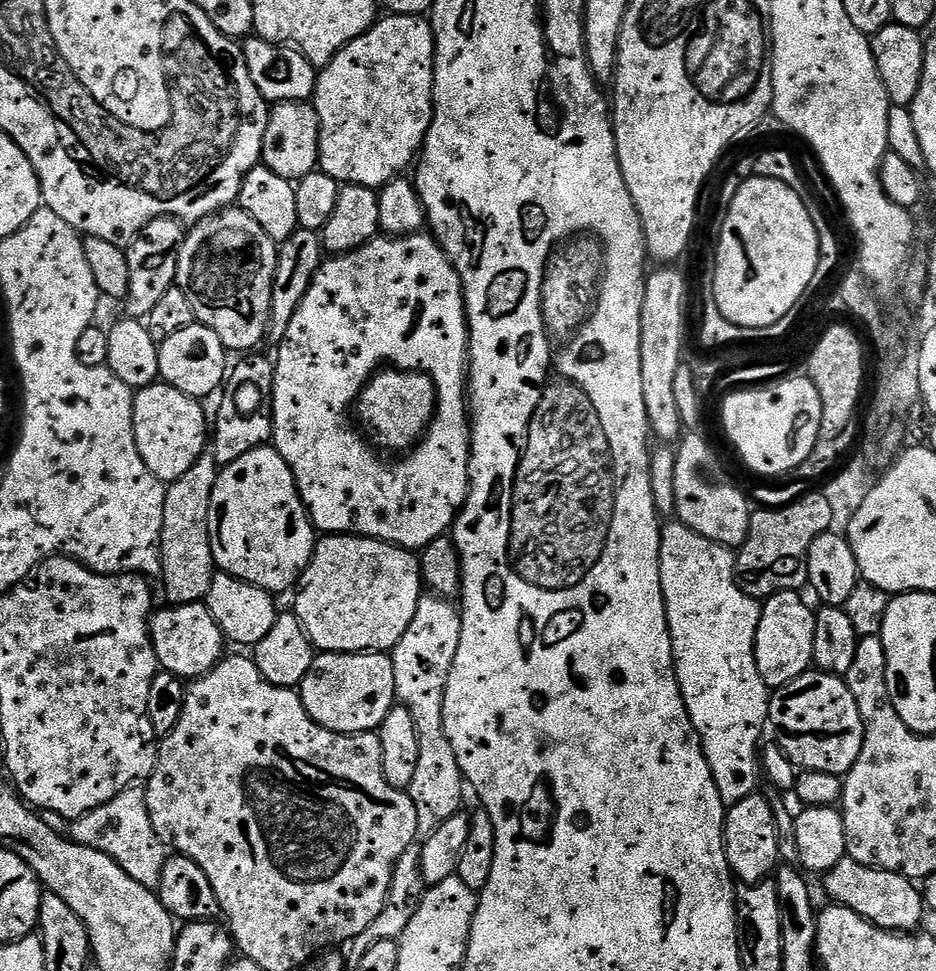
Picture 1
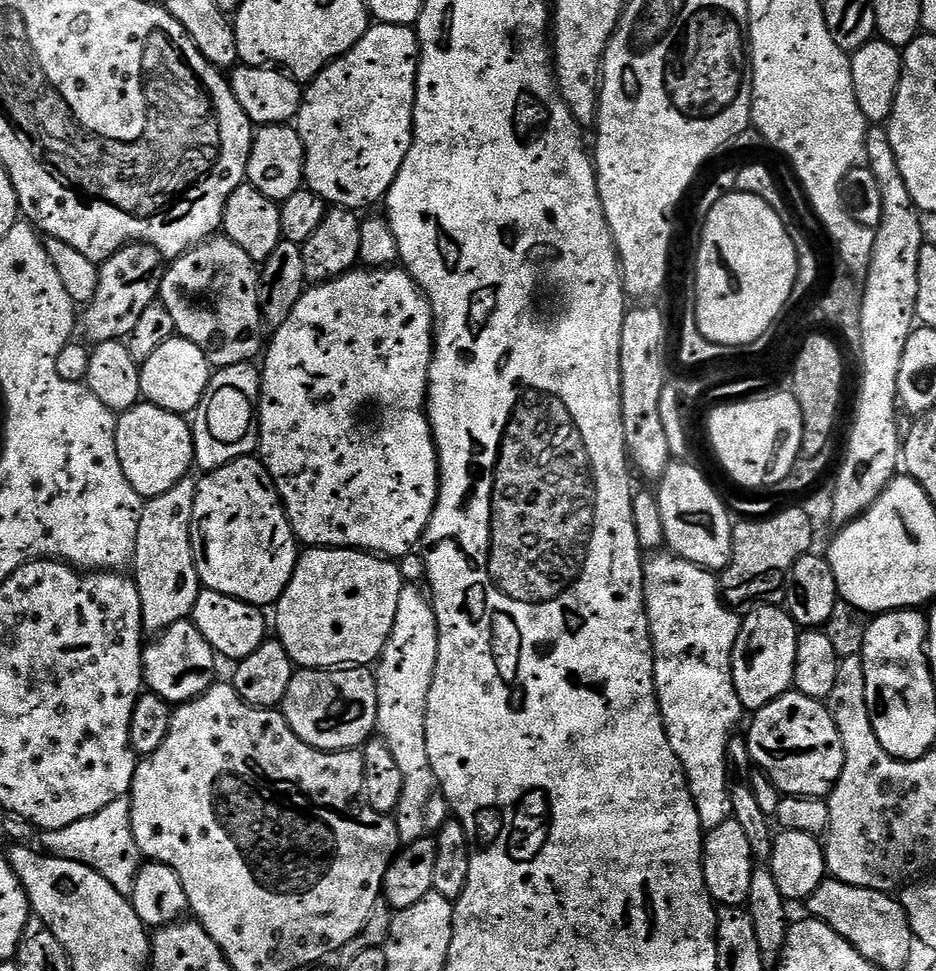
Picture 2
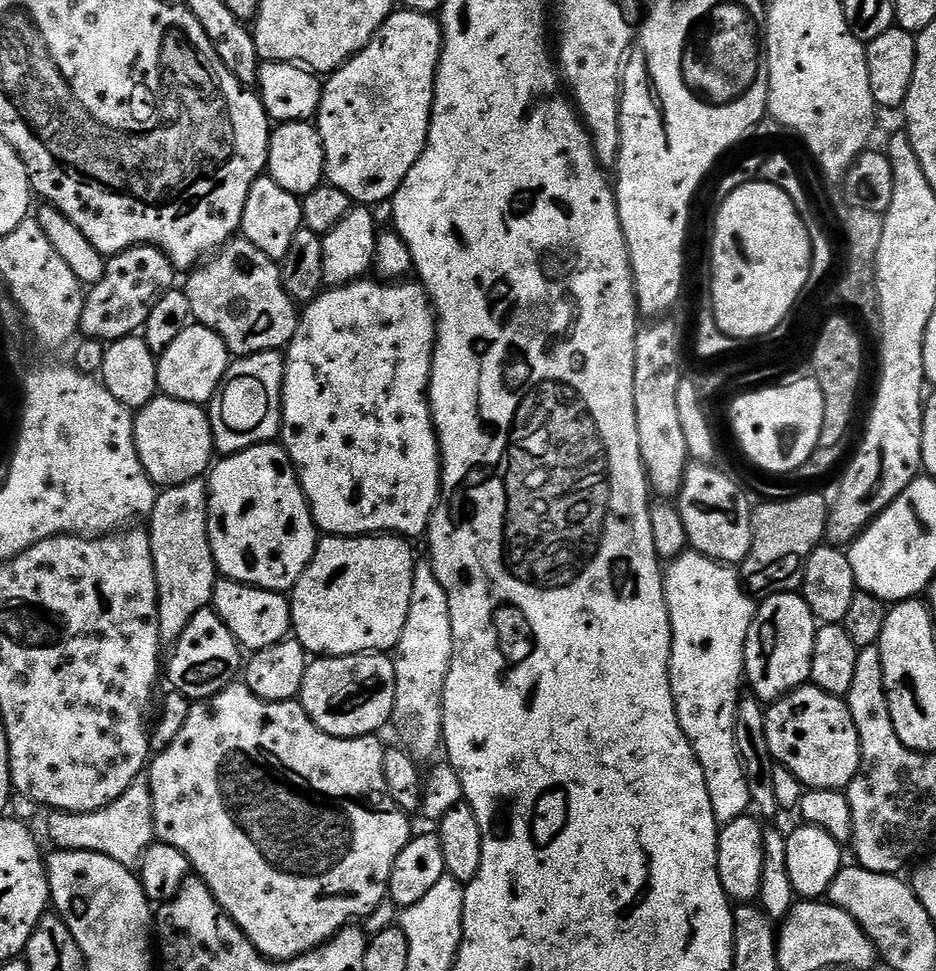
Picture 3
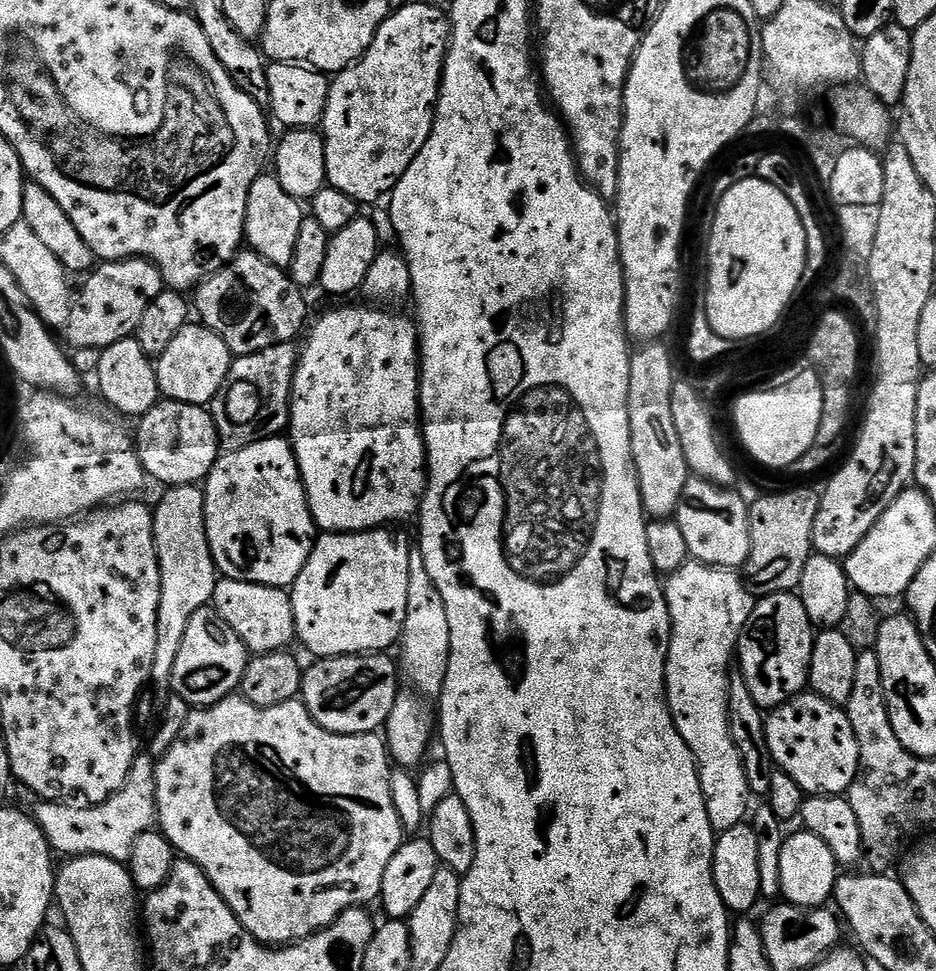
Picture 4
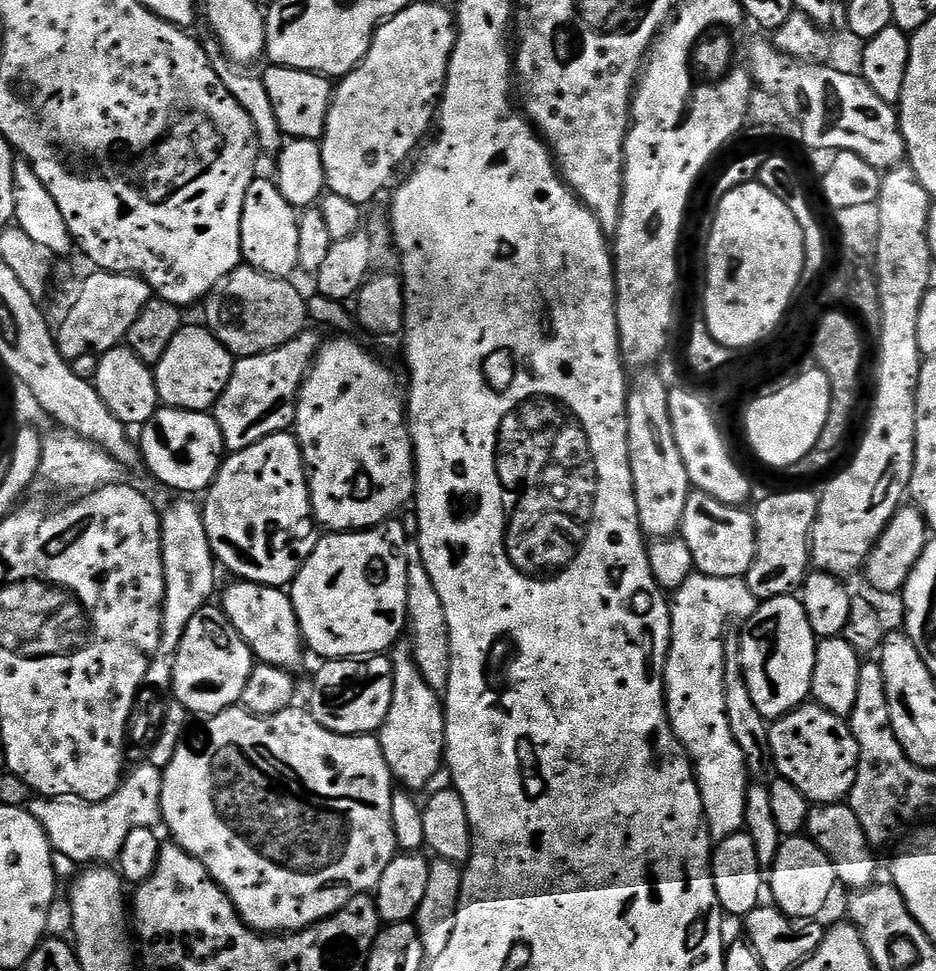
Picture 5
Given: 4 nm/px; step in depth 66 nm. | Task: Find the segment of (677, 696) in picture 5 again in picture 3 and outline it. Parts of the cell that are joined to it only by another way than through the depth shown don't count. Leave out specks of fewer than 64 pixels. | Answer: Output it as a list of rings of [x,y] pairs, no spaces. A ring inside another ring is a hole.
[[[685,550],[663,569],[663,574],[664,597],[672,627],[672,657],[668,673],[678,710],[678,722],[706,774],[706,790],[710,794],[710,806],[714,806],[717,825],[723,826],[734,818],[745,815],[752,804],[744,763],[736,748],[735,724],[742,699],[740,684],[742,688],[746,680],[744,647],[758,604],[742,587],[735,567],[720,564],[709,556],[703,556],[701,552]]]

